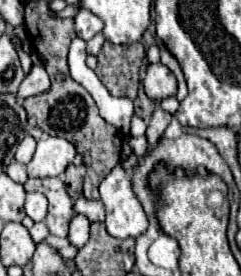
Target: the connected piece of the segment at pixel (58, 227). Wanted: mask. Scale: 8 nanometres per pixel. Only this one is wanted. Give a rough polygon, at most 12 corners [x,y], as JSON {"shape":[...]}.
{"shape":[[62,178],[27,179],[25,191],[47,197],[49,233],[67,237],[75,217]]}

